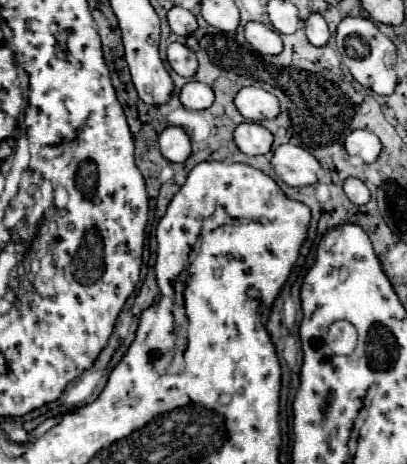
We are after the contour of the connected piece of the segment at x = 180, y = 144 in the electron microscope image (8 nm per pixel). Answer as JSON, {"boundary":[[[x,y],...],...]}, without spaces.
{"boundary":[[[167,127],[159,135],[159,149],[171,163],[183,163],[191,155],[191,139],[181,127]]]}

